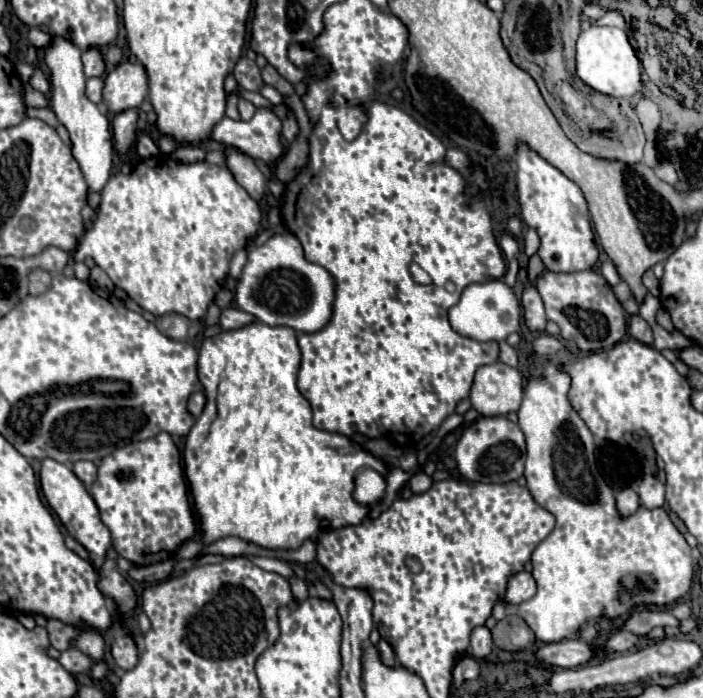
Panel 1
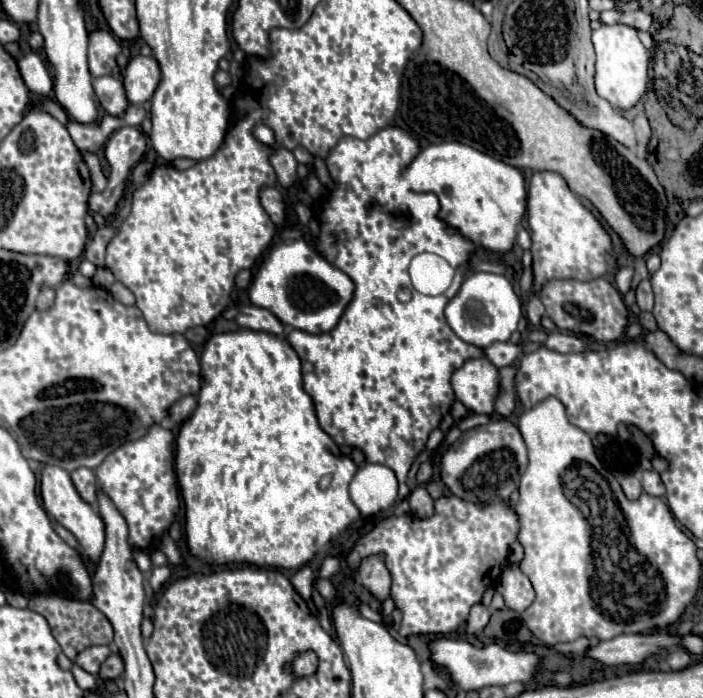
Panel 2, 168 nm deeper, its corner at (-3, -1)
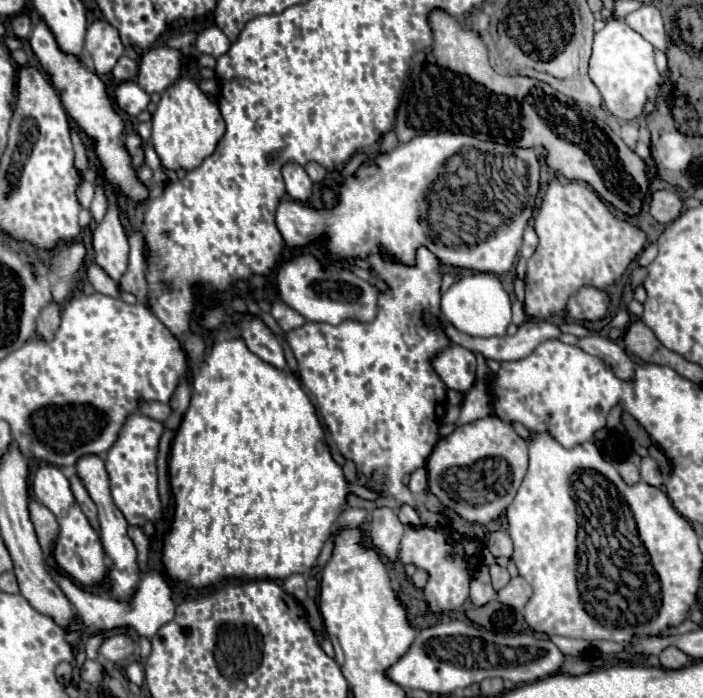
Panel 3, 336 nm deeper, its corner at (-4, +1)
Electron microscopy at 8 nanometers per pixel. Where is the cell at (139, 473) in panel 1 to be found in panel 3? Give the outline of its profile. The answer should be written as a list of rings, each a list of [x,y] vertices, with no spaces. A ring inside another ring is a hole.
[[[132,414],[132,418],[128,418],[128,422],[124,424],[124,430],[120,432],[120,438],[106,454],[106,472],[110,474],[112,500],[130,526],[142,528],[146,522],[156,522],[160,518],[156,458],[162,434],[164,434],[162,422],[142,414]]]

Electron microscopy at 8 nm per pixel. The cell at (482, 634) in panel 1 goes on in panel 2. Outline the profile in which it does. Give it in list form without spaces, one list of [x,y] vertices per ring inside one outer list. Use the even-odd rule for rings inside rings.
[[[483,602],[475,604],[467,618],[467,634],[481,632],[487,626],[487,622],[489,622],[489,608]]]

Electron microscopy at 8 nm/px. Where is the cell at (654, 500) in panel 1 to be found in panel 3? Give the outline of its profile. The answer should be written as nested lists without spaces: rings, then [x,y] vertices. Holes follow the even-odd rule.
[[[642,458],[640,476],[642,476],[642,482],[646,482],[650,486],[660,486],[662,484],[662,474],[658,470],[656,460],[652,460],[652,458]]]

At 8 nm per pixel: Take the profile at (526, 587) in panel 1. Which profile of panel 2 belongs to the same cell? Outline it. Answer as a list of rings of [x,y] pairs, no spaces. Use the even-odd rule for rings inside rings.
[[[519,568],[503,570],[497,590],[505,598],[505,606],[515,612],[523,612],[527,606],[531,606],[531,602],[535,598],[535,590],[533,590],[529,578]]]

